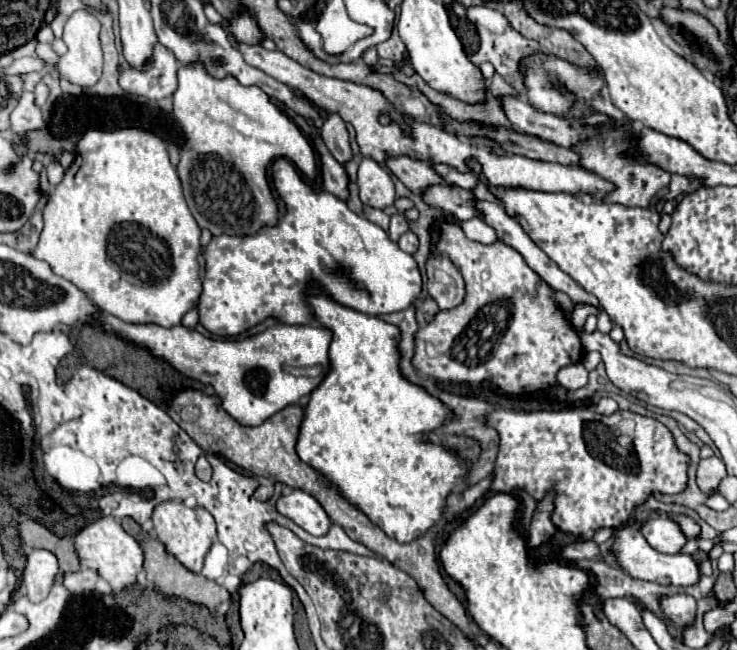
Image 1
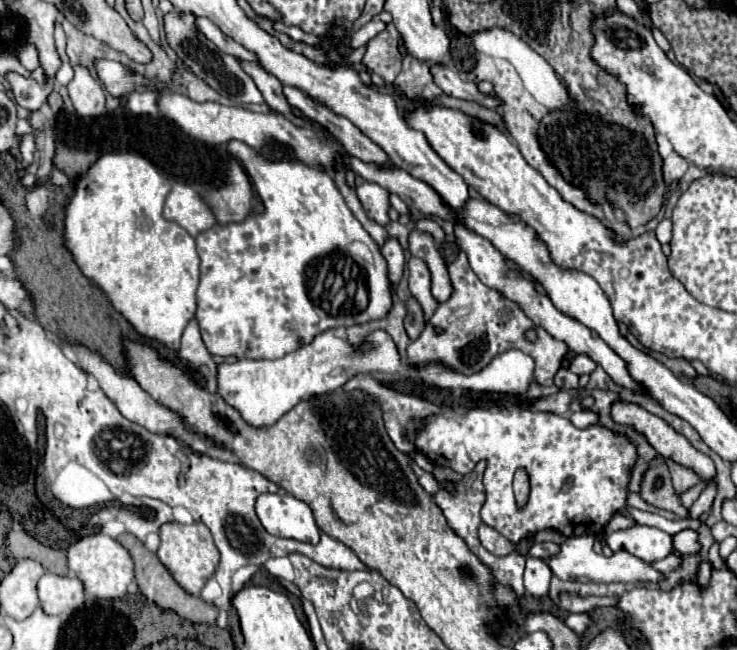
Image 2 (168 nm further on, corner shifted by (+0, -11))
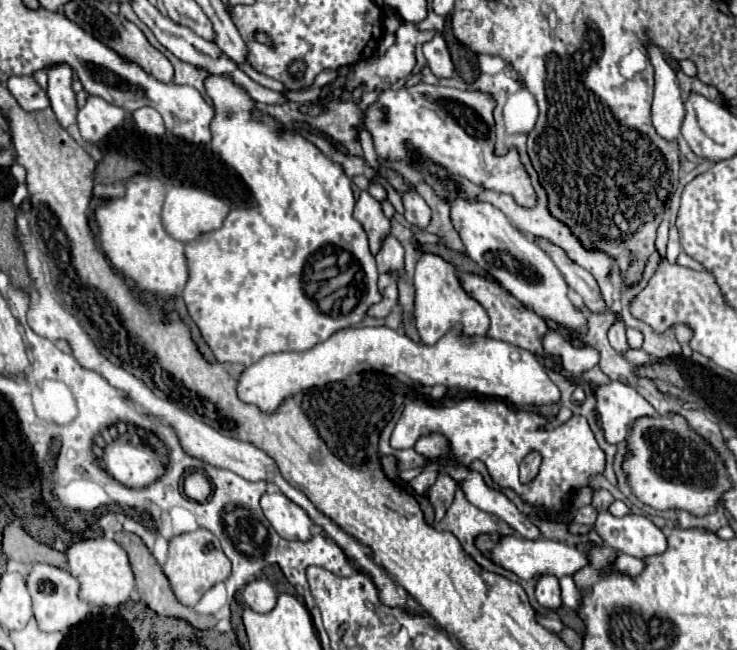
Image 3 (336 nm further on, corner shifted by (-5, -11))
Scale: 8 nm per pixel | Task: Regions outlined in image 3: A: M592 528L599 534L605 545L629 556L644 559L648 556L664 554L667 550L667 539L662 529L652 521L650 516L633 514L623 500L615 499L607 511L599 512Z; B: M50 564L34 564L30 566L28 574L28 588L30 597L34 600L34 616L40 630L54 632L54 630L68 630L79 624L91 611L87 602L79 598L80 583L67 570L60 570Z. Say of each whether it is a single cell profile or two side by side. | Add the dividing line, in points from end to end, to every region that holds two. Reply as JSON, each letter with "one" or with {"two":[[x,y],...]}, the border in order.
{"A":{"two":[[606,511],[617,517],[632,514]]},"B":"one"}

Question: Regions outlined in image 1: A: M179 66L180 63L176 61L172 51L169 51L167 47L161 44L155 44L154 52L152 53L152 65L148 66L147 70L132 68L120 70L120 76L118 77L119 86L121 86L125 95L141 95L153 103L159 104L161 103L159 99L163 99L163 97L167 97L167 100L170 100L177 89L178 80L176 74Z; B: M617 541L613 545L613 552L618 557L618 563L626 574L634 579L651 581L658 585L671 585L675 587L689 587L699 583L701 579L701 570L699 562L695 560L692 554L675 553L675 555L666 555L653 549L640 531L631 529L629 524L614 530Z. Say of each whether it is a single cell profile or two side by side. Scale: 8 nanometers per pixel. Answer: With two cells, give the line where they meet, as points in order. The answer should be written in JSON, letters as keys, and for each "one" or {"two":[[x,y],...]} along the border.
{"A":"one","B":"one"}

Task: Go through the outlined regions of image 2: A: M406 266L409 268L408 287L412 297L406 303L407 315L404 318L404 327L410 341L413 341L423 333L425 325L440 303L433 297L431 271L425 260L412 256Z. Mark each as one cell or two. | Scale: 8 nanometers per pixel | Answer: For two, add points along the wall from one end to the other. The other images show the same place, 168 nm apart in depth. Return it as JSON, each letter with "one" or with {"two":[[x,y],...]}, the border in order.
{"A":{"two":[[412,296],[420,306],[426,323]]}}

